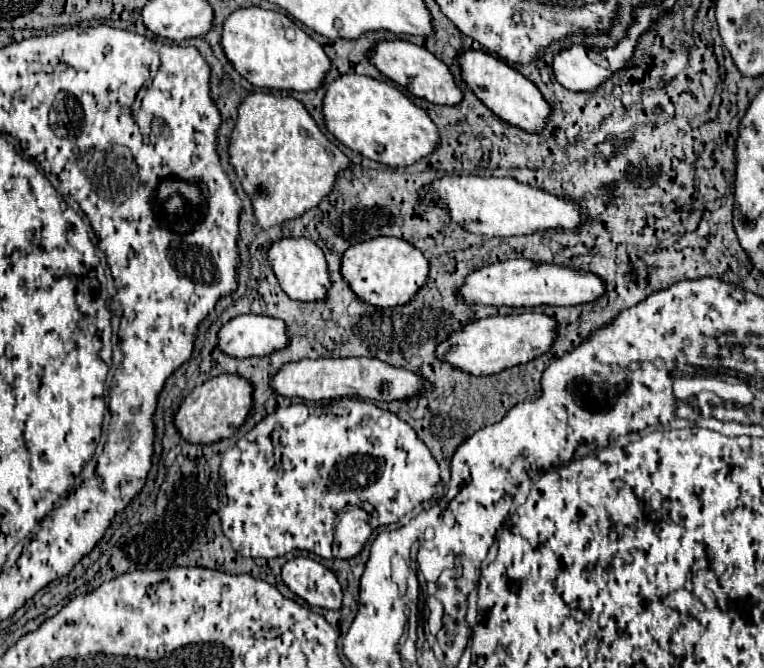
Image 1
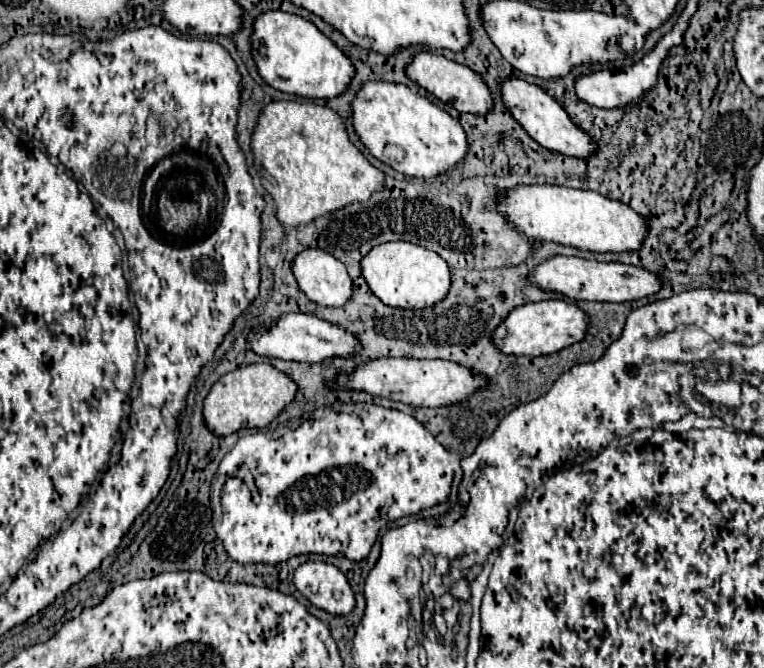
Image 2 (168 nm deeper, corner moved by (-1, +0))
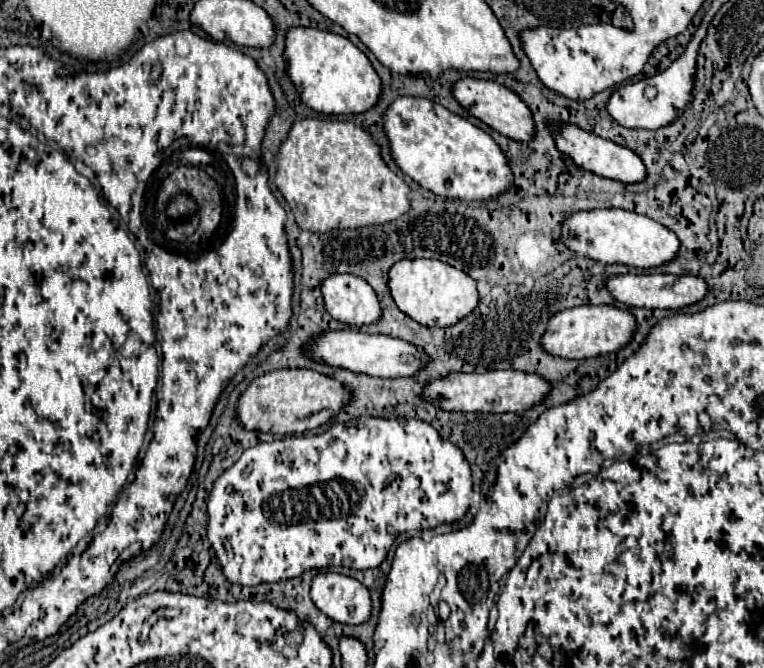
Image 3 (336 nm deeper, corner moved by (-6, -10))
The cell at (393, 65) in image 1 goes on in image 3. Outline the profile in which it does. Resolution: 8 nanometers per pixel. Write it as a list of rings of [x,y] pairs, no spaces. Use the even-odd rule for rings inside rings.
[[[466,76],[466,78],[460,78],[458,82],[452,84],[452,94],[462,108],[466,108],[474,118],[488,124],[496,132],[500,132],[512,140],[522,140],[522,142],[526,142],[534,136],[534,124],[532,124],[532,114],[530,114],[528,106],[520,100],[518,94],[510,92],[502,84],[492,82],[492,80],[476,80],[476,78]]]

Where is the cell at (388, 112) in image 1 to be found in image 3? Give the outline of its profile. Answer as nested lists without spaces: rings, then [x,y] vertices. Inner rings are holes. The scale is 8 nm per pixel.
[[[398,96],[382,114],[392,160],[422,188],[460,200],[490,200],[512,184],[512,174],[498,144],[480,128],[426,98]]]

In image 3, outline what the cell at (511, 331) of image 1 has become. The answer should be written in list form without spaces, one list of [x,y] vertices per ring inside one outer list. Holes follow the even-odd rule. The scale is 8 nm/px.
[[[578,306],[550,316],[542,334],[542,350],[562,358],[592,358],[624,348],[636,330],[636,320],[626,310],[612,306]]]

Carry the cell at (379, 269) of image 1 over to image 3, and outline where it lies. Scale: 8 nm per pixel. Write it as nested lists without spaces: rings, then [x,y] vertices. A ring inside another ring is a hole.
[[[400,260],[388,272],[388,288],[400,312],[424,326],[452,326],[468,316],[478,304],[476,282],[462,270],[448,266],[440,260]]]

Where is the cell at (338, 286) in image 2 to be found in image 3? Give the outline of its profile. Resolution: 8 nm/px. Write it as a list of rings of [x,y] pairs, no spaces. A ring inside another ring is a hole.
[[[334,274],[322,280],[326,312],[344,324],[362,326],[380,318],[380,302],[370,284],[354,274]]]

